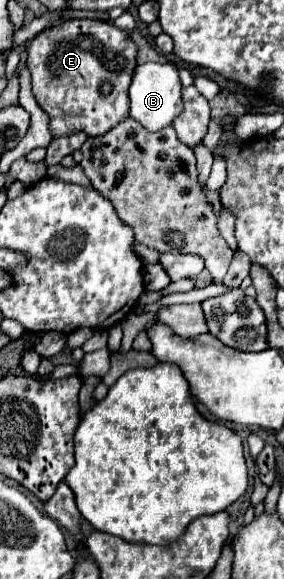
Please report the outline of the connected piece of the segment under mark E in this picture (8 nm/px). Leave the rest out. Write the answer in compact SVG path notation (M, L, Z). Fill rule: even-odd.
M64 20L42 30L28 44L28 68L32 72L32 94L42 110L50 116L52 136L64 136L84 130L88 136L100 136L116 122L128 116L128 86L136 68L138 46L112 22L100 20Z

